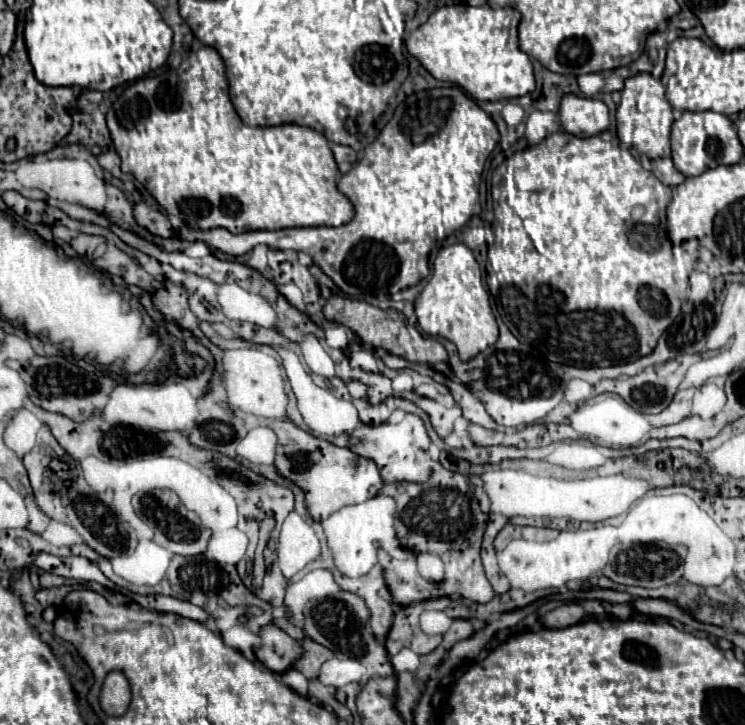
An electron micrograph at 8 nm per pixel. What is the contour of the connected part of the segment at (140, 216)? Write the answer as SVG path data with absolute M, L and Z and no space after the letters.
M138 201L134 205L134 219L138 225L146 227L152 235L160 235L160 237L174 237L176 235L170 221L156 207L146 205L144 201Z

